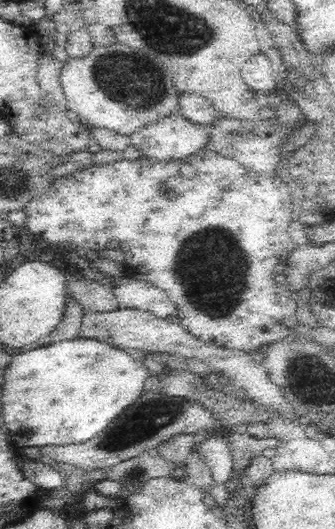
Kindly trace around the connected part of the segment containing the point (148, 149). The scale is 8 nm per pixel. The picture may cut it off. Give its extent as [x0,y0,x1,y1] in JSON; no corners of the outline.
[130,112,209,161]

